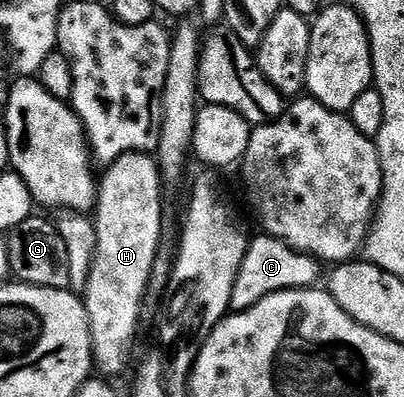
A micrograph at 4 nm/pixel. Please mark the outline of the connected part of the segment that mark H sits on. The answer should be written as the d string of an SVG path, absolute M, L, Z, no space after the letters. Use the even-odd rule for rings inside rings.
M126 152L105 169L106 177L101 177L96 205L96 250L94 264L90 267L90 277L84 289L86 313L90 319L90 333L94 347L94 363L103 377L114 378L126 368L130 360L130 347L138 332L138 319L142 316L142 299L147 299L150 274L162 241L162 173L158 171L158 161L153 155L140 152Z

